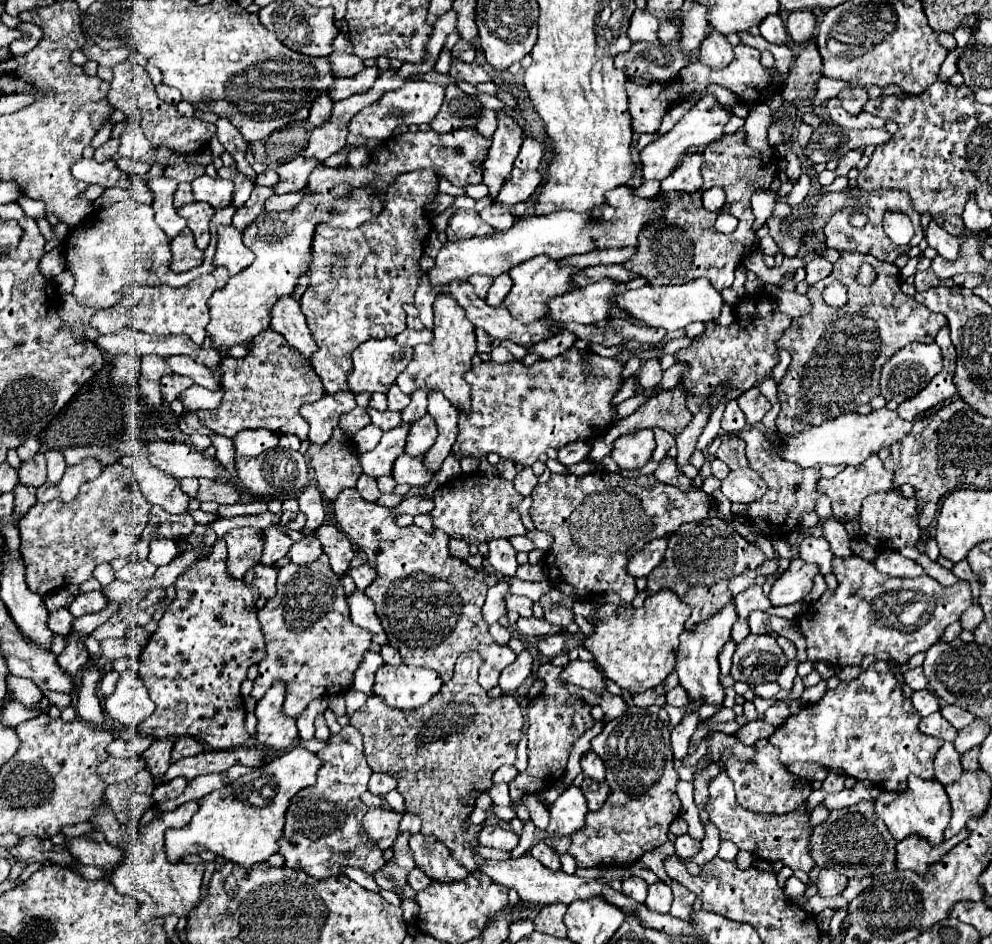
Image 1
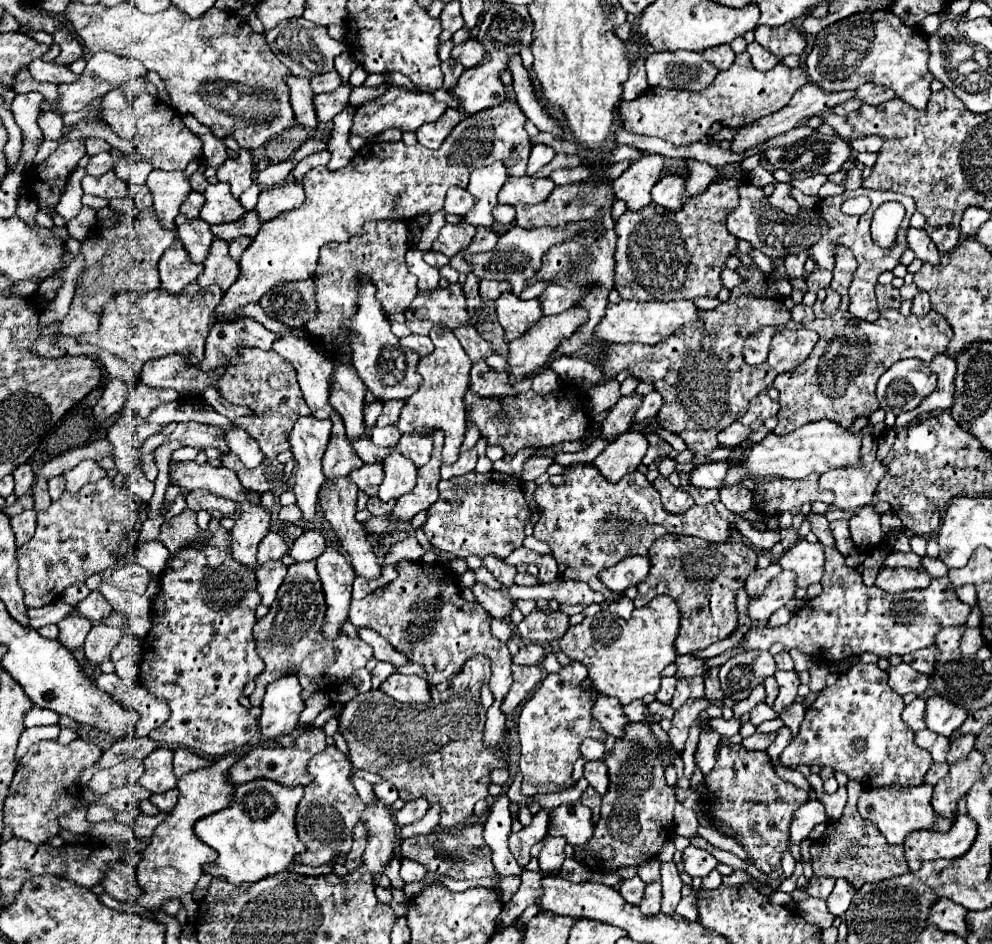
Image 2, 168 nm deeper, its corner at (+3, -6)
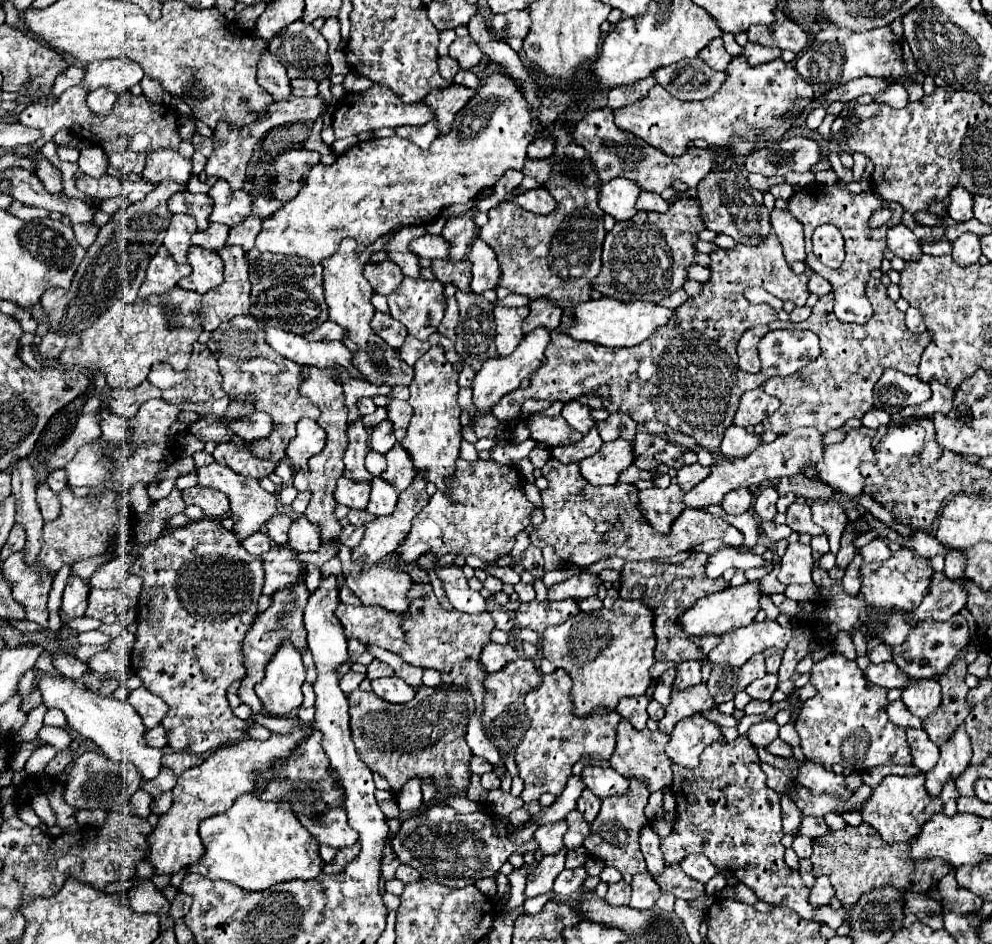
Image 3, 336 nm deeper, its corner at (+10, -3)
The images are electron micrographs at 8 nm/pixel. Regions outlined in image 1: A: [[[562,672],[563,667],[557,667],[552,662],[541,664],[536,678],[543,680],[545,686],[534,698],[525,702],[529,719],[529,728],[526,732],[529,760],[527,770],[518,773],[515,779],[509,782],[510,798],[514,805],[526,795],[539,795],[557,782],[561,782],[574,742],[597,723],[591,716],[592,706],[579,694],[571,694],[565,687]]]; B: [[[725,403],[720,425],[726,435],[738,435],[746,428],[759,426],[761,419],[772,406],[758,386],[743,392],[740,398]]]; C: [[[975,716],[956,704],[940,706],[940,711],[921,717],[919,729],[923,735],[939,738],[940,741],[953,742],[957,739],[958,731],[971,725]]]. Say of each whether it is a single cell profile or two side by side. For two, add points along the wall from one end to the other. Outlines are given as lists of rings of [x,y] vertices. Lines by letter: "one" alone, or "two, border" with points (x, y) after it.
A: one
B: two, border (738, 399), (738, 407), (749, 426)
C: two, border (940, 711), (940, 714), (957, 731)

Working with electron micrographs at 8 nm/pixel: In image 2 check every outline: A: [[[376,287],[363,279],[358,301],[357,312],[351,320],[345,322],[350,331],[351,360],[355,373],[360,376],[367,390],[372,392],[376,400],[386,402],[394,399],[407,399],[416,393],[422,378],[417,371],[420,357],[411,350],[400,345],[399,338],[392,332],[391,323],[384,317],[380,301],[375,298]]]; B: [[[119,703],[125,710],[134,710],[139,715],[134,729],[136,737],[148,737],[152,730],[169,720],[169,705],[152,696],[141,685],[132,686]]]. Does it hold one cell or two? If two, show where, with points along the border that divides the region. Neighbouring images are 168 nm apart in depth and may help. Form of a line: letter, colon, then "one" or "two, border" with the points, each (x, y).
A: one
B: one

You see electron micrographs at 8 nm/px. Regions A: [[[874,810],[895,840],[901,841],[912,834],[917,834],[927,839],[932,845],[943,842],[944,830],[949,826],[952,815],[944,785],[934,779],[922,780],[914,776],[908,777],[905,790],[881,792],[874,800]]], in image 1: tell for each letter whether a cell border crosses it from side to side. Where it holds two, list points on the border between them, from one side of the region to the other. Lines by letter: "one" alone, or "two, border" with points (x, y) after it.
A: one

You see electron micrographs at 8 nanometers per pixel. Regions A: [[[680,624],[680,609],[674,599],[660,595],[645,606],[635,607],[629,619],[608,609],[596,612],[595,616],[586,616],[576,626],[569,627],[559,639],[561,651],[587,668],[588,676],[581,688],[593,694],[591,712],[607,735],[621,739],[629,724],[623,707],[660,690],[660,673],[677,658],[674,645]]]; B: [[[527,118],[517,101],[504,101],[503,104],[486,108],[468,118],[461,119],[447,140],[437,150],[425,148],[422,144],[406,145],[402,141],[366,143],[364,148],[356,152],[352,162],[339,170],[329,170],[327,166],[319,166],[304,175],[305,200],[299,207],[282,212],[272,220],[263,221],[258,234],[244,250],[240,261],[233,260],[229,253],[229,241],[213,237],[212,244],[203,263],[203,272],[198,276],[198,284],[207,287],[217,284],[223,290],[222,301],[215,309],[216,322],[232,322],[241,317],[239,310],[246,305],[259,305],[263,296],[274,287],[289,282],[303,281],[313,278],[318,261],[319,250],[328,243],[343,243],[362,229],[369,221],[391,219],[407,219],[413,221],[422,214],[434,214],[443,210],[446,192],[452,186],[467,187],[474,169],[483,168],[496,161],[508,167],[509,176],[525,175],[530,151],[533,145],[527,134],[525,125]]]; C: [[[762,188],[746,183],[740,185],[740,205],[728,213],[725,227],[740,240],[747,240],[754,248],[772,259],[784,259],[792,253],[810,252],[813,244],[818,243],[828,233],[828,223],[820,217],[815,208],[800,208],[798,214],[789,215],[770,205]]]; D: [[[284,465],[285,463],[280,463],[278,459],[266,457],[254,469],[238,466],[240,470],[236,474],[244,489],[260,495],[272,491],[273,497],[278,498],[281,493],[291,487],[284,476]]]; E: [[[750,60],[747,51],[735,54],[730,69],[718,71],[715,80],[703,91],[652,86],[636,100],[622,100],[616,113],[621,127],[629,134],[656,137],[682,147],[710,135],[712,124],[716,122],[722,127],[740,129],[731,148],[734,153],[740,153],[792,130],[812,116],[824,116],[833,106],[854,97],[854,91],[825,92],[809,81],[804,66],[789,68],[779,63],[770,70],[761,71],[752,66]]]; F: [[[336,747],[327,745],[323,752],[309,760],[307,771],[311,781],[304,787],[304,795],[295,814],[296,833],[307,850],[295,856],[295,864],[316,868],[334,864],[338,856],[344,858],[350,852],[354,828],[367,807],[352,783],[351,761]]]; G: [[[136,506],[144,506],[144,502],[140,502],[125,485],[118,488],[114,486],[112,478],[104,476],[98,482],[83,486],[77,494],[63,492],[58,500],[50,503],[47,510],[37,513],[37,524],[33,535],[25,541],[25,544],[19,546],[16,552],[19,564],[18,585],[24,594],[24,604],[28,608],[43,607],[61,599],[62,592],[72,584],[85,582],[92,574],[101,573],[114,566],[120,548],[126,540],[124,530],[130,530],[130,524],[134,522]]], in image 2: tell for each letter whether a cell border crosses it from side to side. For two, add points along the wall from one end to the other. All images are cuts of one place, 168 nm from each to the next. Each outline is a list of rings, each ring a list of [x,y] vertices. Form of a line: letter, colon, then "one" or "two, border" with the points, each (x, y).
A: two, border (588, 676), (592, 685), (599, 692), (612, 696), (623, 706)
B: two, border (239, 261), (239, 274), (237, 278), (223, 291)
C: one
D: one
E: two, border (808, 80), (780, 109), (739, 128)
F: one
G: one

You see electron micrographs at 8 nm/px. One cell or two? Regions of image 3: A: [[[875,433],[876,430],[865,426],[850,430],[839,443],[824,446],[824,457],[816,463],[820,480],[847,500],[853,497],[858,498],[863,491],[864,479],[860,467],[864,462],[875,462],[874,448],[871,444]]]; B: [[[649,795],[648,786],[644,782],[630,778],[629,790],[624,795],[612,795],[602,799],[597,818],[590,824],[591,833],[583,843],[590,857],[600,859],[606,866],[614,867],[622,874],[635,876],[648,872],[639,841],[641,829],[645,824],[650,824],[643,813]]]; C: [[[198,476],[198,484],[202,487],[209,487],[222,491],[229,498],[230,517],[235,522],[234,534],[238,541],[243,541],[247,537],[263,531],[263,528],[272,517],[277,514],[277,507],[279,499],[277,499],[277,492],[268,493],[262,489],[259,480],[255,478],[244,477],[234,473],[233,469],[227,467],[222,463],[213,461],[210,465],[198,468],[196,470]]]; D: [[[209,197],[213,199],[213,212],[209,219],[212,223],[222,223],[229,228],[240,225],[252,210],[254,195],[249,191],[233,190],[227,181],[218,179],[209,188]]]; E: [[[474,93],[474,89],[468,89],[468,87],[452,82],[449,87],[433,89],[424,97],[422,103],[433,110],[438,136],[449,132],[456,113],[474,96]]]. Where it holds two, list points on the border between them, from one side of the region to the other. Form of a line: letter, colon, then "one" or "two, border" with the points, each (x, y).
A: one
B: one
C: one
D: one
E: one

